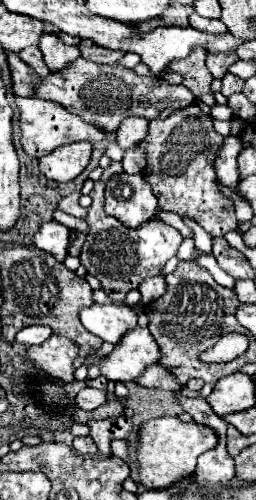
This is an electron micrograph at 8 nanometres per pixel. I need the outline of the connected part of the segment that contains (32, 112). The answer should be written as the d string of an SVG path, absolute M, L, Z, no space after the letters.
M16 98L16 104L20 108L20 126L22 126L20 144L24 146L26 154L32 158L42 158L44 154L52 152L54 148L58 148L62 144L72 144L72 142L80 142L80 140L98 144L98 142L106 142L112 138L108 132L104 132L104 130L80 120L76 114L68 112L62 104L54 104L54 102L40 100L40 98Z

